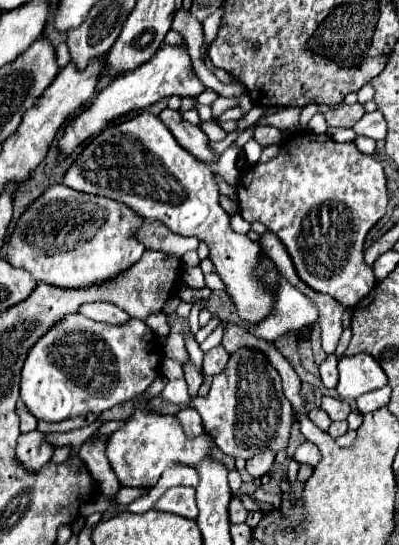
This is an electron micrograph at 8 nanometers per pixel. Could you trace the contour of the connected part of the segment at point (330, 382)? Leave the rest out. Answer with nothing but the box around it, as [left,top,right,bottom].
[319,354,337,388]

